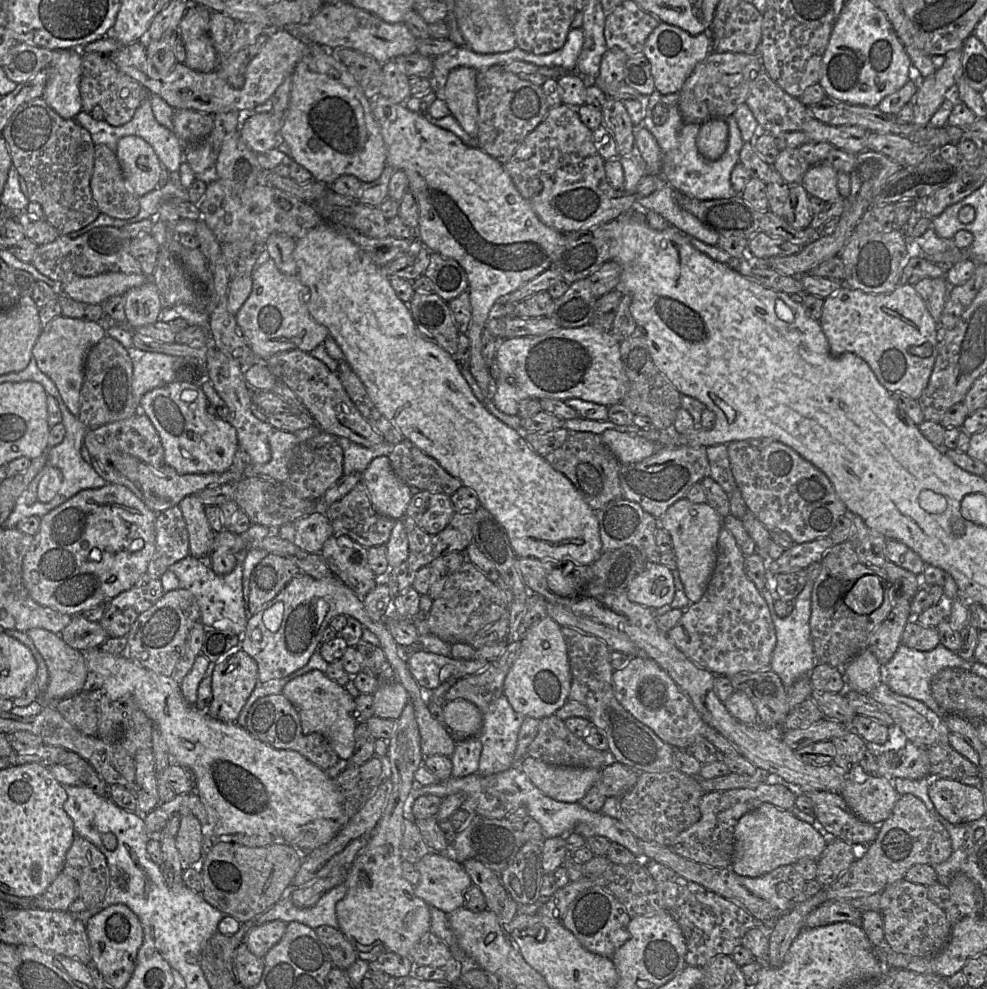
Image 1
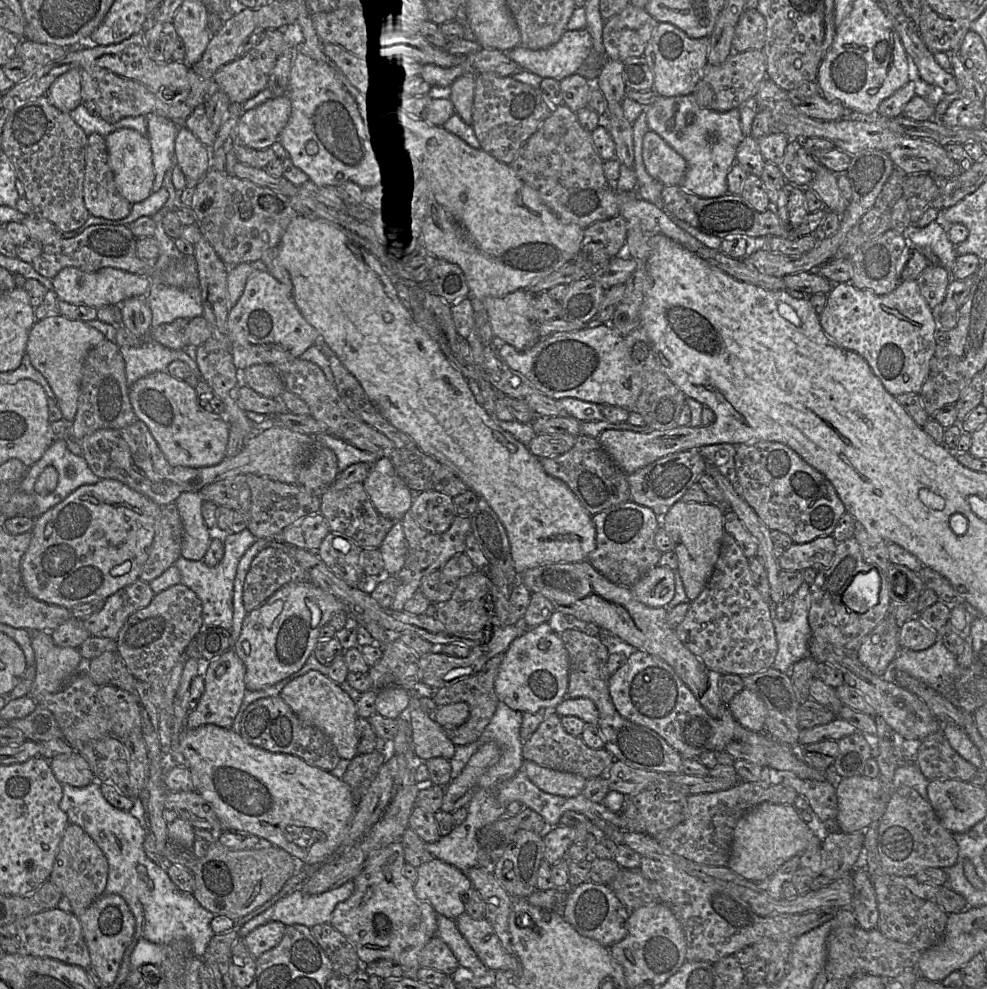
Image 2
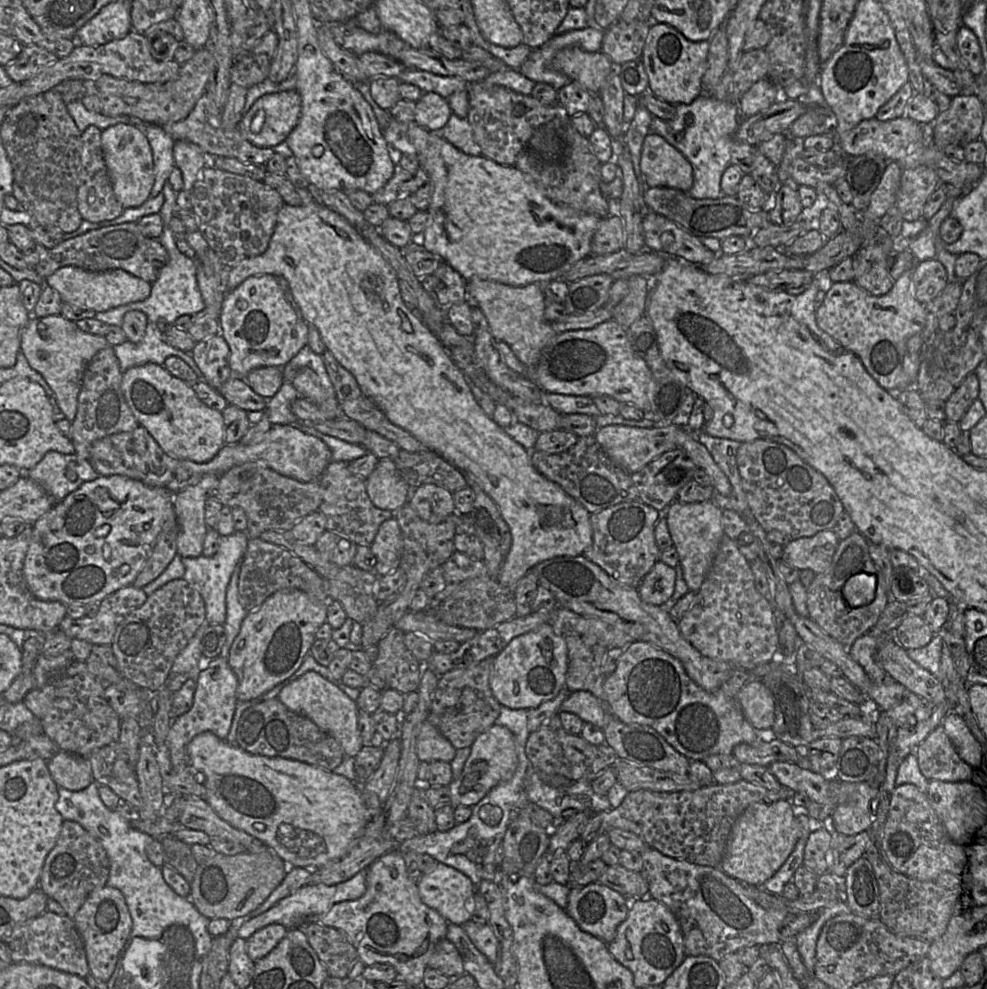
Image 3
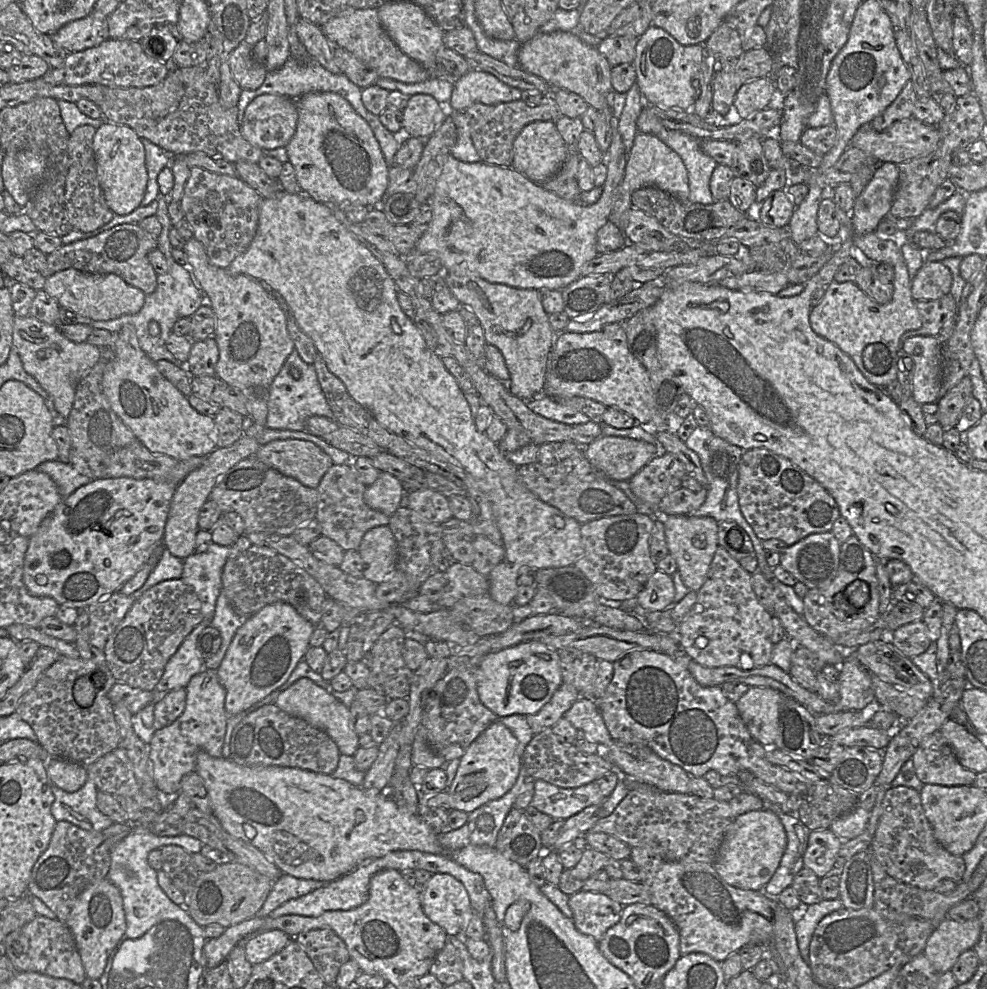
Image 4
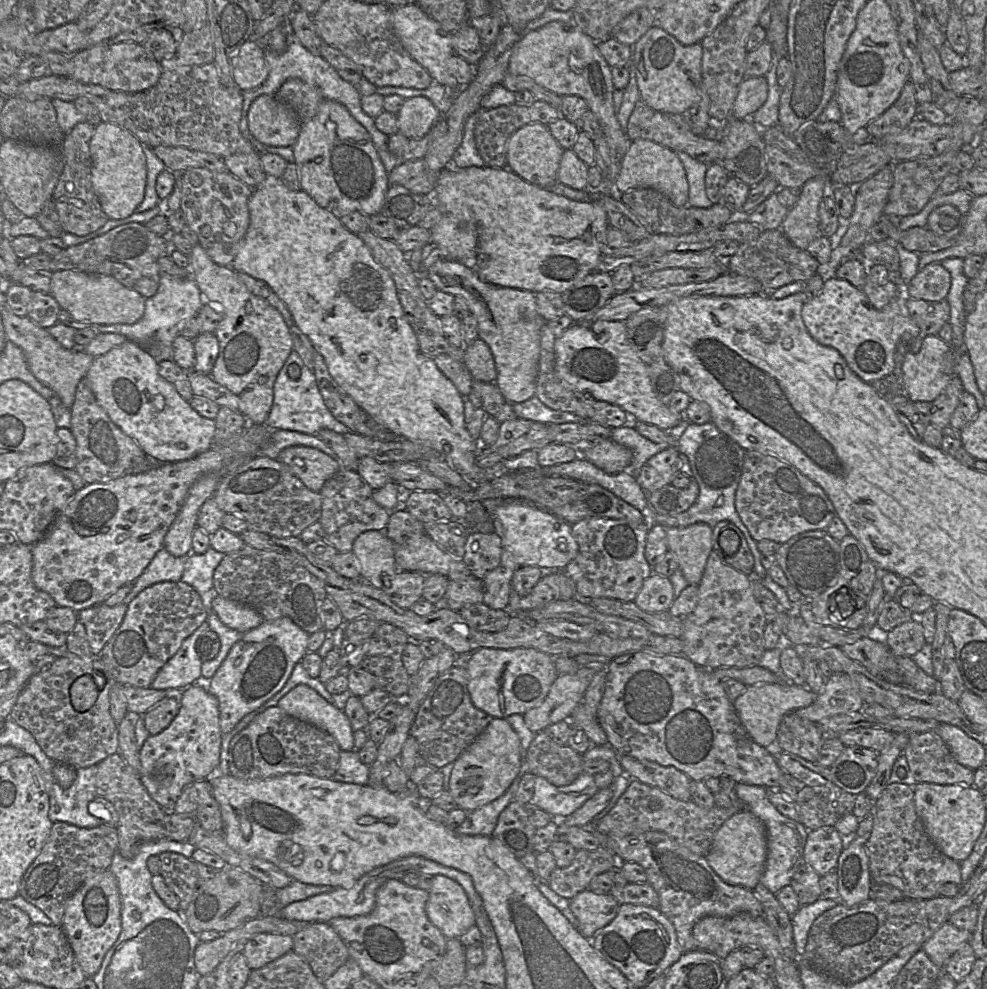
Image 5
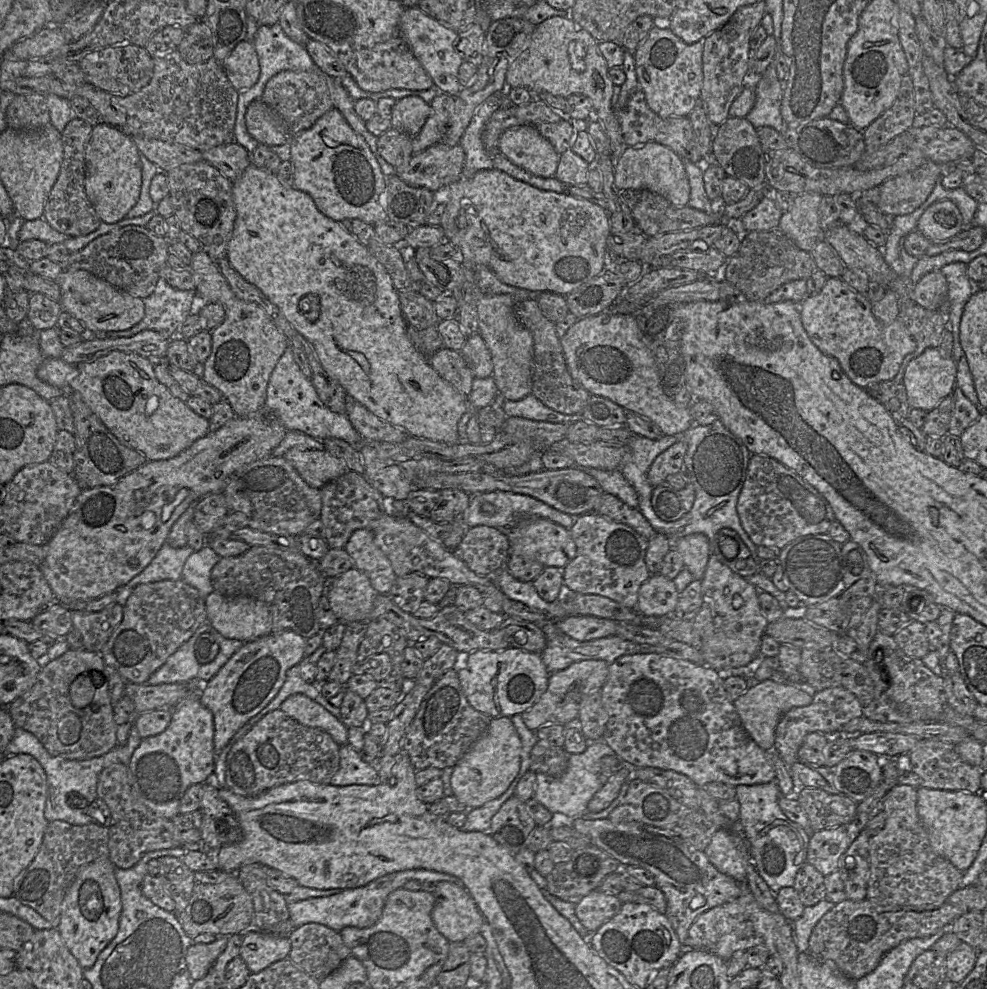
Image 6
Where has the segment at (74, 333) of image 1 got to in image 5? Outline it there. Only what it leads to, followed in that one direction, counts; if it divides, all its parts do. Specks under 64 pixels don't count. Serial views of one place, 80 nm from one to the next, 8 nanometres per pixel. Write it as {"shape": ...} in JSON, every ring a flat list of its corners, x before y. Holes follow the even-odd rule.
{"shape":[[5,304,1,310,2,323,8,340,23,351,32,374,49,387,71,409,79,382,85,377,94,357,83,350,64,348,45,328,38,326,28,316,19,317]]}

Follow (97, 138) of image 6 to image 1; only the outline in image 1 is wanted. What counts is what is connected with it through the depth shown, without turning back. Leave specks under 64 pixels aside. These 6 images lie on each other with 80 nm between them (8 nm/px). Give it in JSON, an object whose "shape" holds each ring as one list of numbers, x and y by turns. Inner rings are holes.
{"shape":[[138,136,119,139,116,155,127,189,137,197,160,189,161,162,153,147]]}

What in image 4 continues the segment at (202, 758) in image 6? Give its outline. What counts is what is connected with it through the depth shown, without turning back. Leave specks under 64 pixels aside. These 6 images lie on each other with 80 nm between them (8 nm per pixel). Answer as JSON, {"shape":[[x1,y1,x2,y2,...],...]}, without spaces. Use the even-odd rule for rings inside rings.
{"shape":[[206,669,193,676,186,687,186,692,186,707,182,715,169,726,157,729,149,744,154,781,158,790,165,794,179,793,180,781,185,774,195,771,197,754,200,751,204,751,212,757,222,757,228,715,225,711,226,690,219,682,217,670]]}

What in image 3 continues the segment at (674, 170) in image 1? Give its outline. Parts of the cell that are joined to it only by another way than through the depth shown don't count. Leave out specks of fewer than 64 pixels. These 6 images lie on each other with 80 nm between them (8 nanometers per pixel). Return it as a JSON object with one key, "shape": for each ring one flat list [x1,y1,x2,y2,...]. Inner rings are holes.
{"shape":[[701,94,690,104,675,105,675,115,670,120,652,118,650,133,661,136,666,142,678,150,691,164,693,172,693,184,687,194,694,199,717,199,723,196,720,183,725,169,731,164,731,146,740,122,743,120,743,113,740,112,737,103,718,100,711,95],[691,114,694,117,692,125,685,124,685,116]]}

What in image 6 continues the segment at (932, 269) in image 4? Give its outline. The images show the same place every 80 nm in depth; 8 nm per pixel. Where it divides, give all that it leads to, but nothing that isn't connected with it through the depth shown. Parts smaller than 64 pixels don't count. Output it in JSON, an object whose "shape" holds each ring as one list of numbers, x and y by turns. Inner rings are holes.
{"shape":[[940,270,931,271,911,286,911,299,928,310,938,310,948,299,948,284]]}

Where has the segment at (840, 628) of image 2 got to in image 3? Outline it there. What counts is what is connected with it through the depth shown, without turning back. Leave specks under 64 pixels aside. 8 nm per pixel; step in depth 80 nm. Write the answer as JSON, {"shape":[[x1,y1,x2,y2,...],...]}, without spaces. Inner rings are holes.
{"shape":[[854,532,839,542,829,568,824,573,816,575,807,589,809,618,848,651,859,637,872,630,890,601,891,598,886,592,884,579,870,556,869,542,859,532],[859,573,877,575,876,594,869,605,851,608,847,602,843,602,843,588,851,577]]}

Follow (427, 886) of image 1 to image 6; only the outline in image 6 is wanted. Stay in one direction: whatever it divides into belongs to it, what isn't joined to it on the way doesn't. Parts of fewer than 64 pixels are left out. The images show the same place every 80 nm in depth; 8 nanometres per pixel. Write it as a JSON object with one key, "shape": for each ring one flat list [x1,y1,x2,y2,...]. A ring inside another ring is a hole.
{"shape":[[448,881,436,883,431,913,438,931,449,942,464,942,480,933,485,918,465,887]]}

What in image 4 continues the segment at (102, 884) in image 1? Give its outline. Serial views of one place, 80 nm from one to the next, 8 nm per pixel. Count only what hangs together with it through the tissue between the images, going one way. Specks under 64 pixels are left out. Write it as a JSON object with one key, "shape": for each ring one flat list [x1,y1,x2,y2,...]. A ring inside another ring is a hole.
{"shape":[[57,822,48,848,39,857,32,869,27,894,39,898,56,914,59,921,66,923,78,896,94,883,107,879,114,847,131,833,133,833,133,829,126,822,113,823,101,831,87,831,70,822]]}

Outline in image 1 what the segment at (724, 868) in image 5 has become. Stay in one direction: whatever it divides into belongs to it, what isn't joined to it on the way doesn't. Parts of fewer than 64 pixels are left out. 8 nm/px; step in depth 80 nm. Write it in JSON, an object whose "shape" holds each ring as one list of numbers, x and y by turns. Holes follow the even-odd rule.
{"shape":[[763,803,743,815,735,827,731,869,740,876,759,877,780,866,797,863,802,858,818,860,828,842,811,824,797,818,792,811]]}

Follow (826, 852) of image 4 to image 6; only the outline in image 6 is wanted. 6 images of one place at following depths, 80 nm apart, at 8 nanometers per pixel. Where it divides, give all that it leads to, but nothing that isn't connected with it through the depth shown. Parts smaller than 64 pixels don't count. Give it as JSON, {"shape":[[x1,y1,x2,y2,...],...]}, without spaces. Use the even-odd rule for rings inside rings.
{"shape":[[850,826,813,831,809,841,807,862,828,876,839,870,840,859,853,841]]}

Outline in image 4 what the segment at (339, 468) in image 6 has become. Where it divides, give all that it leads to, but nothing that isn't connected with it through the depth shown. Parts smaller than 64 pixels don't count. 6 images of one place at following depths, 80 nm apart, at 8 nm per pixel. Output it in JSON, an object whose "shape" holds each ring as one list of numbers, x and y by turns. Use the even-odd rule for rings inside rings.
{"shape":[[300,439,270,441,261,445,255,456,281,474,314,489,333,465,331,457,315,443]]}

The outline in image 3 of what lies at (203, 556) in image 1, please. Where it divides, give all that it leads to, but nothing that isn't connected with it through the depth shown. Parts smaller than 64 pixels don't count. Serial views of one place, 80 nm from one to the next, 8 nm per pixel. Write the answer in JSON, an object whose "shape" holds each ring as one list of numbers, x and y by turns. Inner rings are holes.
{"shape":[[207,474,198,484,188,486,173,496,173,507,179,527,177,555,181,558,202,555,205,536,210,528,205,523,204,506,221,475]]}

